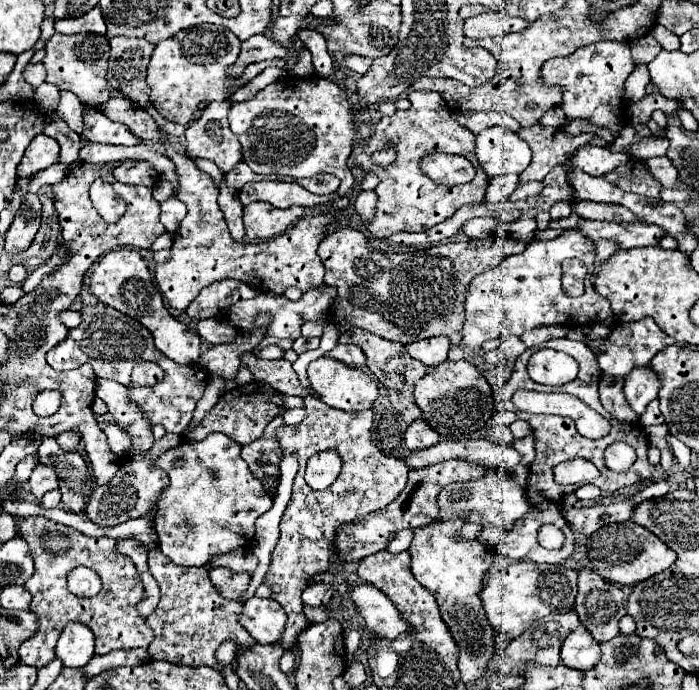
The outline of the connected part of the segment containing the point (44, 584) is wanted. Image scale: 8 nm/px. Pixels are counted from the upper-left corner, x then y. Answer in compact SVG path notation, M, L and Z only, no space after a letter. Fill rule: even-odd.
M25 518L19 524L19 536L29 544L31 556L35 560L35 572L25 582L33 600L29 610L37 616L37 634L27 638L19 646L19 658L23 664L33 668L43 668L55 658L57 638L67 622L81 622L95 634L95 654L107 654L117 648L137 648L149 646L153 640L151 628L137 614L135 604L143 598L143 584L135 570L135 564L115 552L113 538L91 538L75 528L57 524L47 518ZM77 566L87 566L101 576L103 588L93 598L77 598L67 590L65 576Z

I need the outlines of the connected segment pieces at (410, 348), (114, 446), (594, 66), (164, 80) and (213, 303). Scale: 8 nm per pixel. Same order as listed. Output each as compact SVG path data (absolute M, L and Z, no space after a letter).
M435 336L435 338L427 338L427 340L419 340L413 344L407 344L407 352L411 358L423 362L425 366L433 368L441 362L447 360L447 352L449 352L451 342L445 336Z
M115 422L105 424L103 432L105 432L105 436L107 436L107 442L109 442L109 448L111 448L113 454L123 456L123 454L131 448L129 434L127 434L125 430L119 430L119 426L115 426Z
M597 42L575 50L567 58L553 58L555 62L543 66L545 84L559 84L563 88L561 108L567 118L587 118L597 126L607 126L615 136L621 126L619 120L625 114L623 104L623 82L633 72L635 62L625 42Z
M207 24L207 28L187 28L183 30L183 34L159 42L147 66L151 104L165 120L171 120L181 126L189 126L199 106L229 98L231 92L225 88L229 88L231 80L237 84L245 84L269 66L277 66L277 68L287 66L283 58L273 58L273 60L249 64L241 76L229 76L229 68L237 62L239 52L241 52L241 40L231 30L215 24Z
M225 280L225 282L215 282L207 288L201 290L201 294L187 306L187 316L193 320L203 320L203 318L213 318L225 312L231 304L253 298L257 294L255 288L239 282L239 280Z

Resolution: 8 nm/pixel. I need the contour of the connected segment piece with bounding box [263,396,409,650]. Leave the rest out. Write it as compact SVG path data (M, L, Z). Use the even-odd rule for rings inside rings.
M307 396L305 406L309 416L301 424L281 426L275 430L281 448L281 458L285 458L287 454L295 454L299 460L299 472L293 482L293 494L279 524L279 542L271 554L271 564L263 580L263 584L267 584L273 590L271 598L279 602L287 614L287 626L283 634L285 650L295 648L297 636L309 624L309 618L303 614L301 592L311 584L311 578L319 578L333 566L333 550L339 526L361 520L367 514L381 510L389 502L393 502L405 488L409 472L409 466L403 460L383 456L379 448L371 442L373 410L347 414L329 408L325 402L321 402L319 396ZM321 450L335 450L343 460L343 468L329 488L313 490L303 480L303 474L307 460Z

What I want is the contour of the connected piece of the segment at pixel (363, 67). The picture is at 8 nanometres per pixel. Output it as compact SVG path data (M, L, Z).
M349 54L347 58L345 58L345 66L347 68L351 68L353 72L357 72L357 74L367 74L367 70L371 68L371 64L373 64L373 60L371 58L363 58L363 56L353 56L353 54Z

